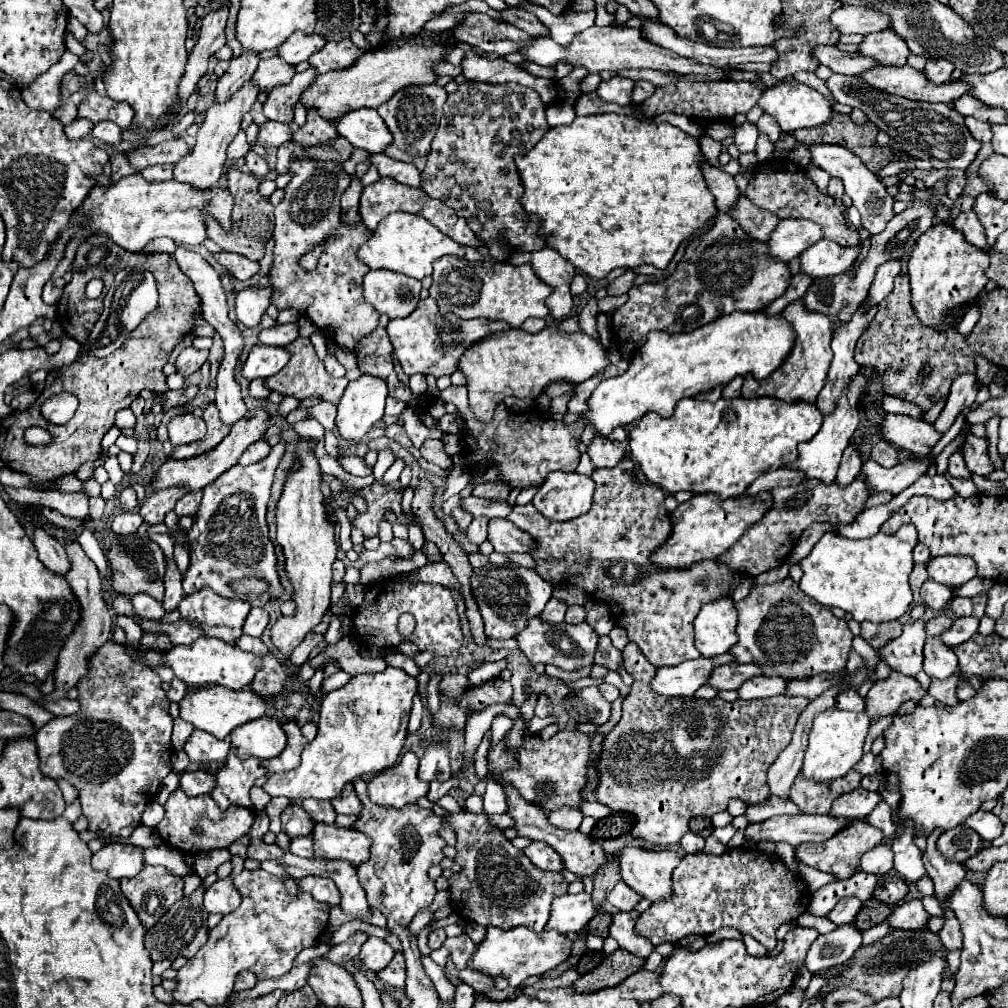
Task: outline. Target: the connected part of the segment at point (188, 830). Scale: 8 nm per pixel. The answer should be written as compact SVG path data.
M175 789L165 803L165 817L155 829L161 835L161 839L171 847L177 847L185 853L199 853L229 847L233 841L249 833L253 821L255 821L253 809L231 805L227 811L221 811L219 805L207 793L189 797L181 789Z

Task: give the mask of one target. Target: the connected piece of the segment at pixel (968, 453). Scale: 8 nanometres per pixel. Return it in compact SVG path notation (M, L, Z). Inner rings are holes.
M967 433L965 445L963 445L963 457L965 457L967 469L971 473L985 477L993 471L993 463L991 463L989 453L987 453L987 439L979 439L979 437Z

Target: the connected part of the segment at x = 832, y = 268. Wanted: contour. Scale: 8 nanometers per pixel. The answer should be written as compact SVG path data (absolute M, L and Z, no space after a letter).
M823 239L799 255L801 273L805 273L813 279L839 275L849 269L849 265L855 261L857 253L859 253L859 247L849 249L849 247L841 247L833 241Z

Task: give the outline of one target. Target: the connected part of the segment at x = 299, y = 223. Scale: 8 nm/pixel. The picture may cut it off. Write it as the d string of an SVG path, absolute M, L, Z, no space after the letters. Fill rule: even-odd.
M293 157L289 173L293 177L285 187L285 197L275 207L275 247L269 271L273 305L279 311L297 309L301 315L311 319L321 333L333 335L329 337L331 341L353 351L355 343L377 327L379 313L363 301L361 281L369 267L357 259L357 249L371 237L371 231L363 223L339 223L339 199L351 185L351 175L345 173L341 163L319 161L313 157ZM327 237L333 239L327 241L315 271L303 271L297 265L297 259Z

